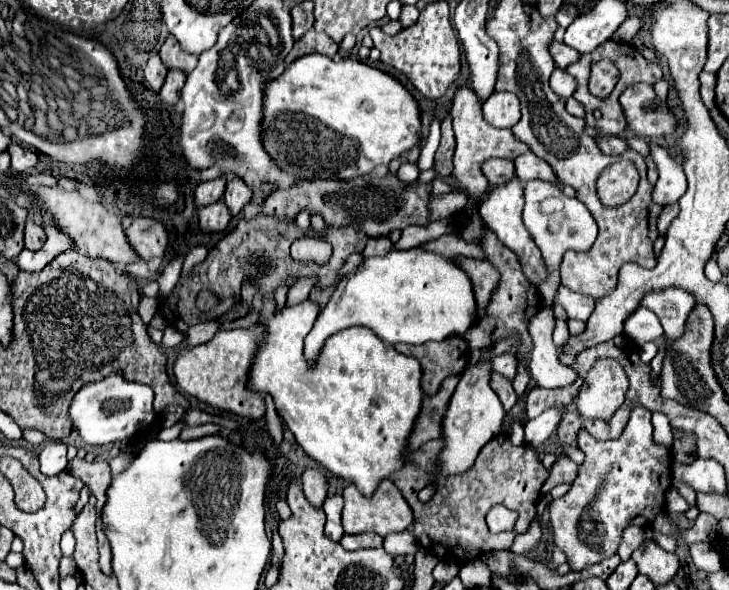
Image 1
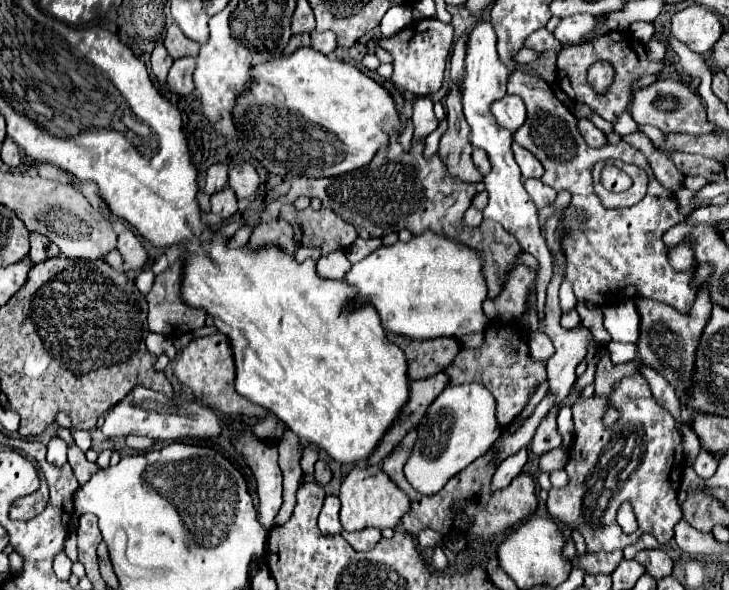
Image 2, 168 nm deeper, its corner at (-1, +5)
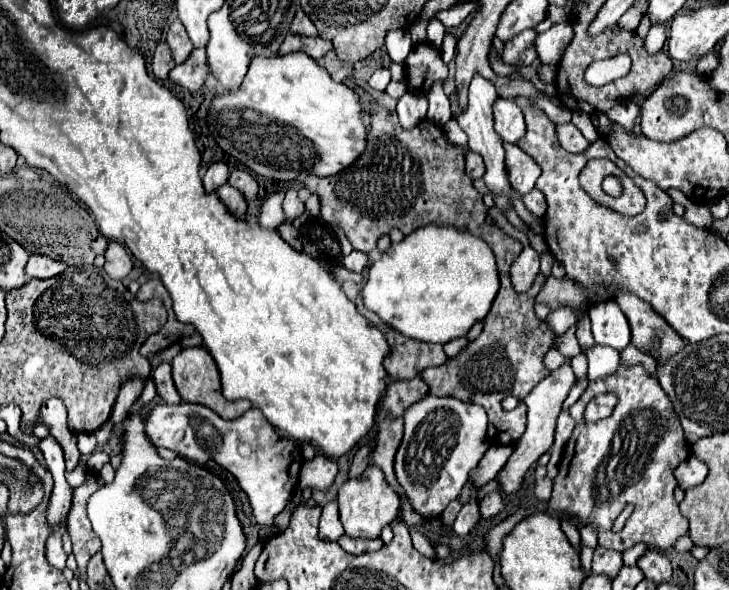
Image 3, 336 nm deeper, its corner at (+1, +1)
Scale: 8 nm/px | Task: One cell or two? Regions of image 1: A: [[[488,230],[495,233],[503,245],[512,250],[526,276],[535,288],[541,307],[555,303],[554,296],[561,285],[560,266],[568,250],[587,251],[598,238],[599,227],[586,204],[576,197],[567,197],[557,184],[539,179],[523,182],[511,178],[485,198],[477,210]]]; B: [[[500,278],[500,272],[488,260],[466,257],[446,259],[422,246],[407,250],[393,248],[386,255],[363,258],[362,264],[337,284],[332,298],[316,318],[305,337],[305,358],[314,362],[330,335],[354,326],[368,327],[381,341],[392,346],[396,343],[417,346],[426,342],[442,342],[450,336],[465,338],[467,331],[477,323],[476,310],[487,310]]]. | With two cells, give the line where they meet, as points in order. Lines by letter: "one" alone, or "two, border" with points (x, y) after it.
A: two, border (524, 183), (521, 217), (543, 258), (546, 271), (545, 276), (534, 287)
B: two, border (454, 259), (471, 280), (477, 308)

